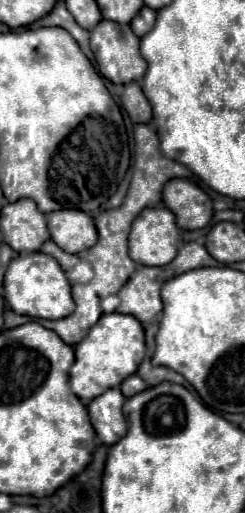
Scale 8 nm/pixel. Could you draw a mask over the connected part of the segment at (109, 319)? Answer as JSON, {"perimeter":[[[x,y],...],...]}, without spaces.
{"perimeter":[[[104,314],[90,328],[88,336],[74,346],[74,352],[76,362],[70,368],[70,386],[78,398],[90,402],[96,396],[104,394],[108,388],[118,388],[124,378],[132,376],[138,370],[138,364],[146,352],[142,324],[130,314]]]}

